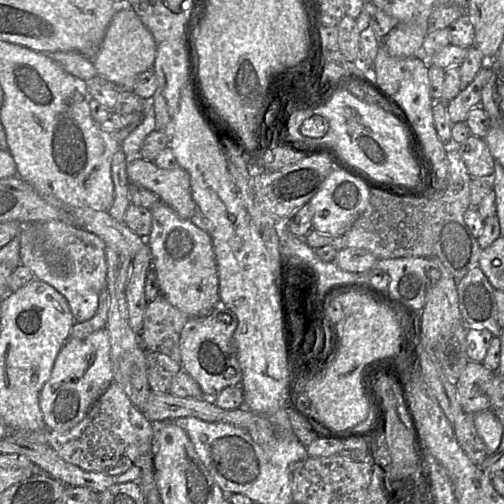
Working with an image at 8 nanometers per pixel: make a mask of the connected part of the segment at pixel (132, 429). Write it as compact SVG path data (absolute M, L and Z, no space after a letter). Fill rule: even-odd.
M115 380L76 426L67 431L53 430L49 434L50 446L63 459L85 470L109 475L128 471L141 454L151 452L153 439L153 423L131 402L123 386Z

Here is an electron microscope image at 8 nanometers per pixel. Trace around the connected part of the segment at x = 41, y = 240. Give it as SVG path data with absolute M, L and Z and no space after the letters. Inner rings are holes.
M59 220L43 222L42 235L35 241L31 233L20 235L21 264L66 298L75 322L89 320L97 311L100 293L106 287L105 249L106 244L99 236Z

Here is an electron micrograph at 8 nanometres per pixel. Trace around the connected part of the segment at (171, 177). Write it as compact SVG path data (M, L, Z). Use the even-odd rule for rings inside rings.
M131 158L127 162L127 174L131 183L139 185L154 194L169 206L178 216L190 219L196 204L190 190L190 176L187 171L159 168L154 161Z

